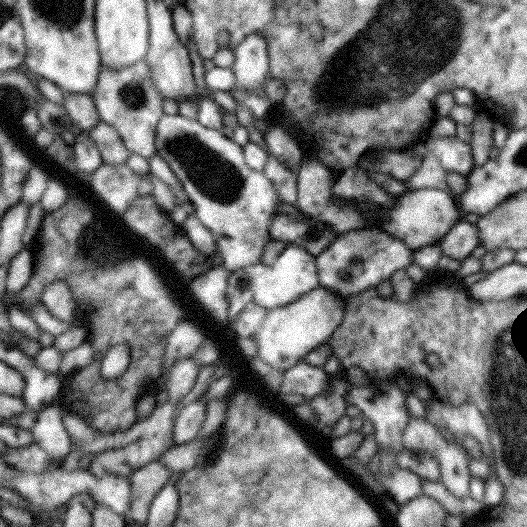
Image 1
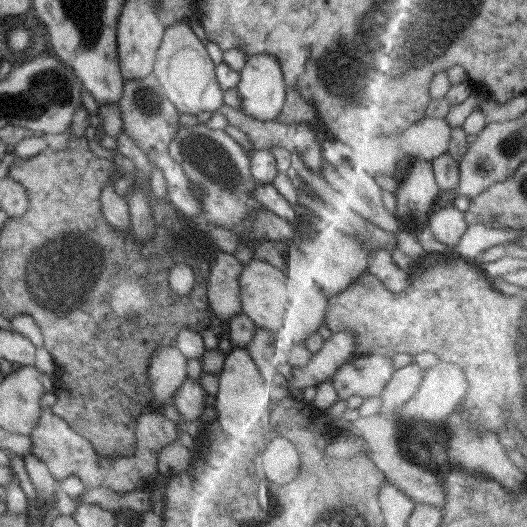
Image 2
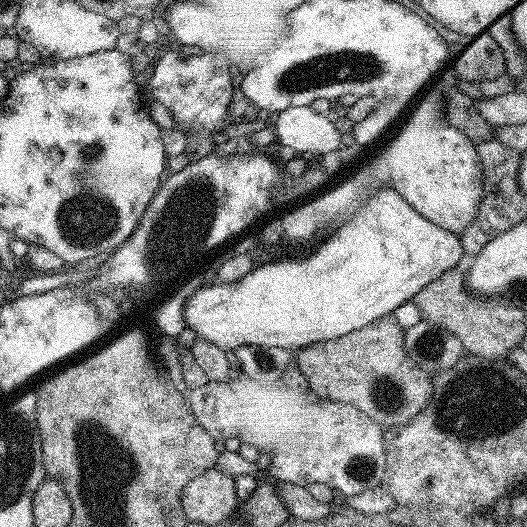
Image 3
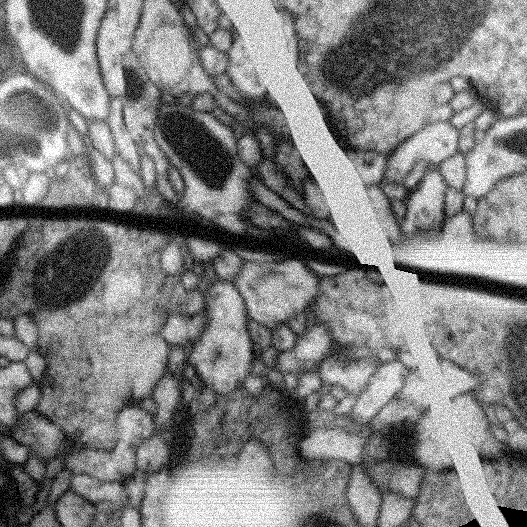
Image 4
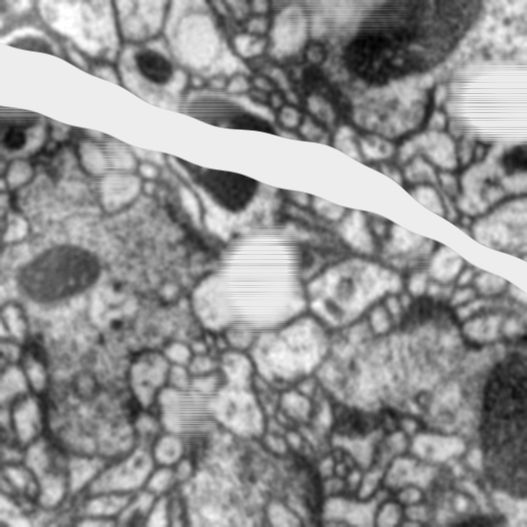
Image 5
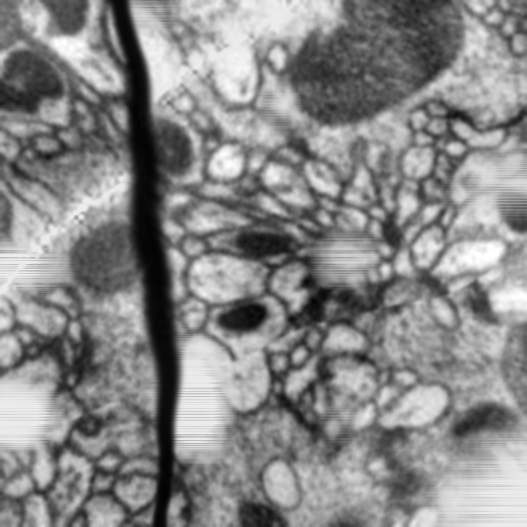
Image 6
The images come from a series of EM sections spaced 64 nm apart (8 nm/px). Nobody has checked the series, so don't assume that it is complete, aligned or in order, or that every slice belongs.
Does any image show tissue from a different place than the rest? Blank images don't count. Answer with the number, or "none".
3

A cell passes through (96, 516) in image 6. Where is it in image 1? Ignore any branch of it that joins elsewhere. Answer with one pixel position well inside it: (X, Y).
(78, 520)

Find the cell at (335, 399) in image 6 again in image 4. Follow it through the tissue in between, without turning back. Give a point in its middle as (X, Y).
(354, 367)

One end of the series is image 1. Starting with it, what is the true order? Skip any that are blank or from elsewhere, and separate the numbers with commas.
1, 5, 4, 2, 6

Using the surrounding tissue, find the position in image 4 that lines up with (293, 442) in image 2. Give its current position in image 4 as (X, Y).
(267, 441)

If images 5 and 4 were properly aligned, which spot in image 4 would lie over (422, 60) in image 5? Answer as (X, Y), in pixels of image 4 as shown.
(419, 63)

